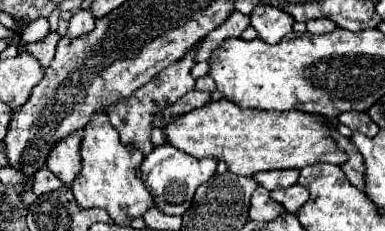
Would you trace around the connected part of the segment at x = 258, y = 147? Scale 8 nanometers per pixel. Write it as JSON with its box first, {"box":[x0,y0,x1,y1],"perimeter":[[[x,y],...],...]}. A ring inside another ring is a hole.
{"box":[163,98,347,176],"perimeter":[[[229,98],[209,102],[197,110],[191,110],[177,118],[177,122],[163,128],[167,142],[185,154],[195,158],[215,158],[225,160],[233,174],[253,176],[263,170],[283,170],[283,168],[305,168],[317,162],[345,164],[347,154],[333,142],[327,118],[317,118],[317,114],[305,114],[303,110],[293,112],[265,112],[265,110],[241,110]]]}

